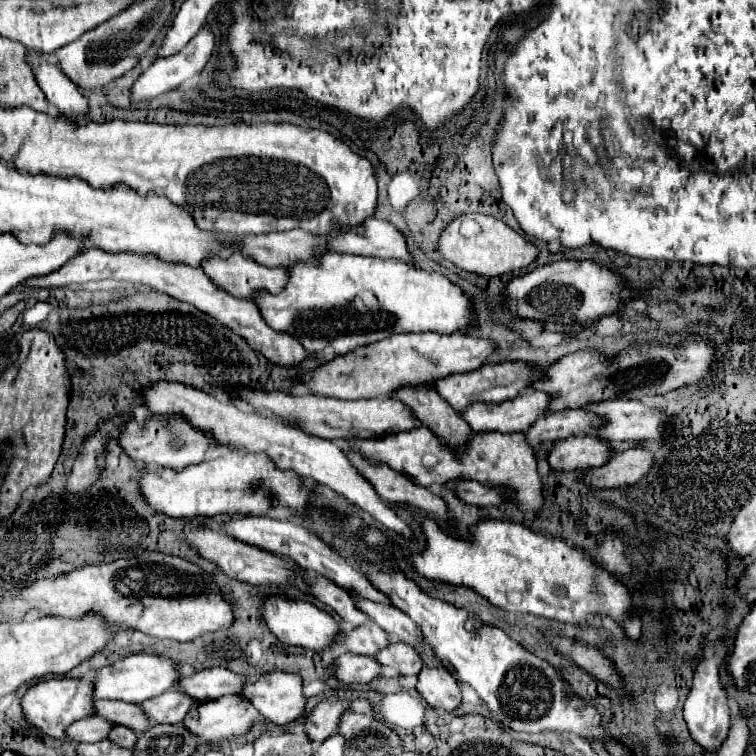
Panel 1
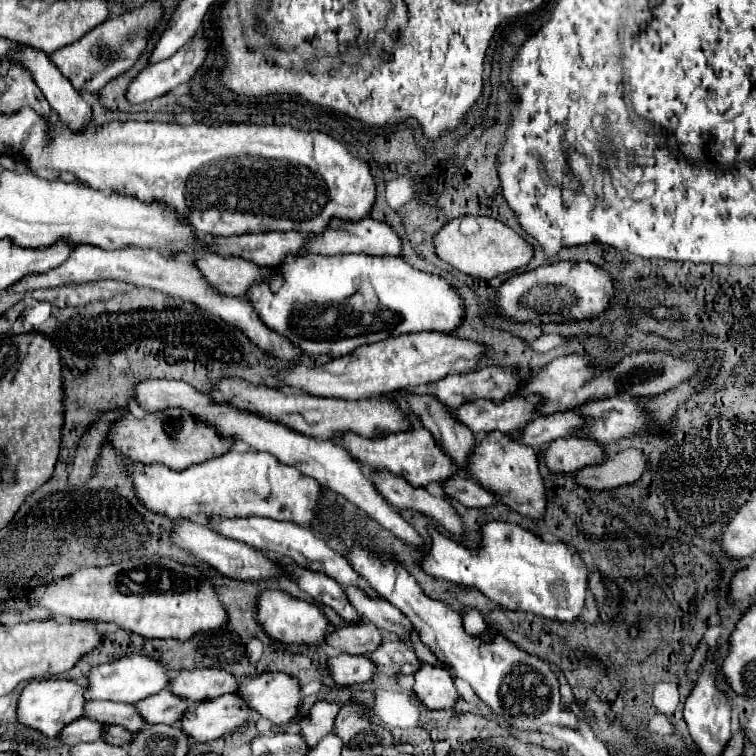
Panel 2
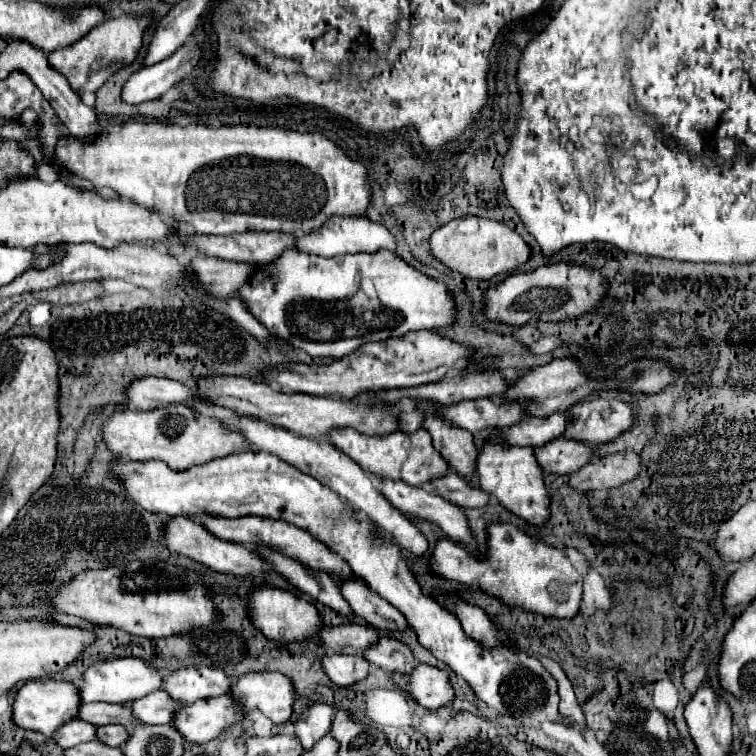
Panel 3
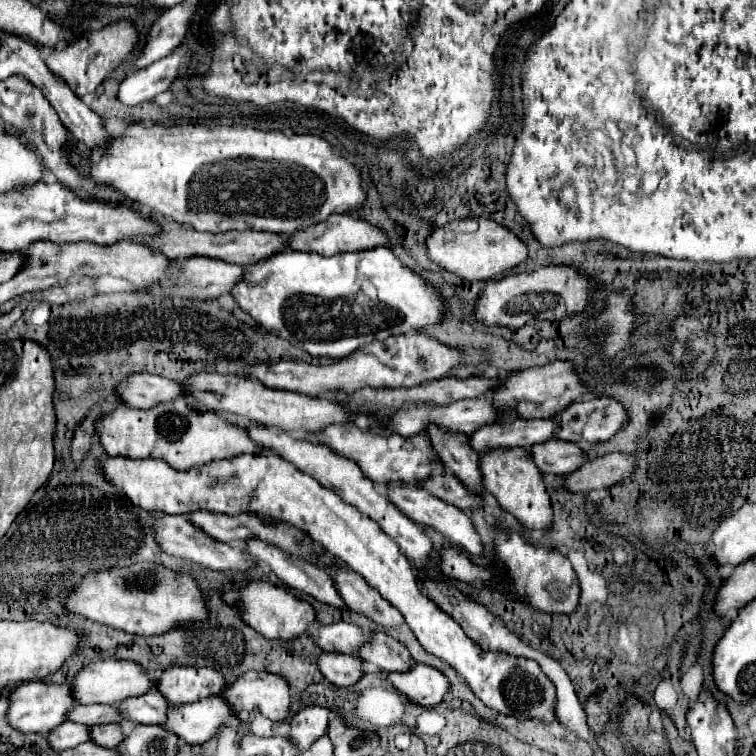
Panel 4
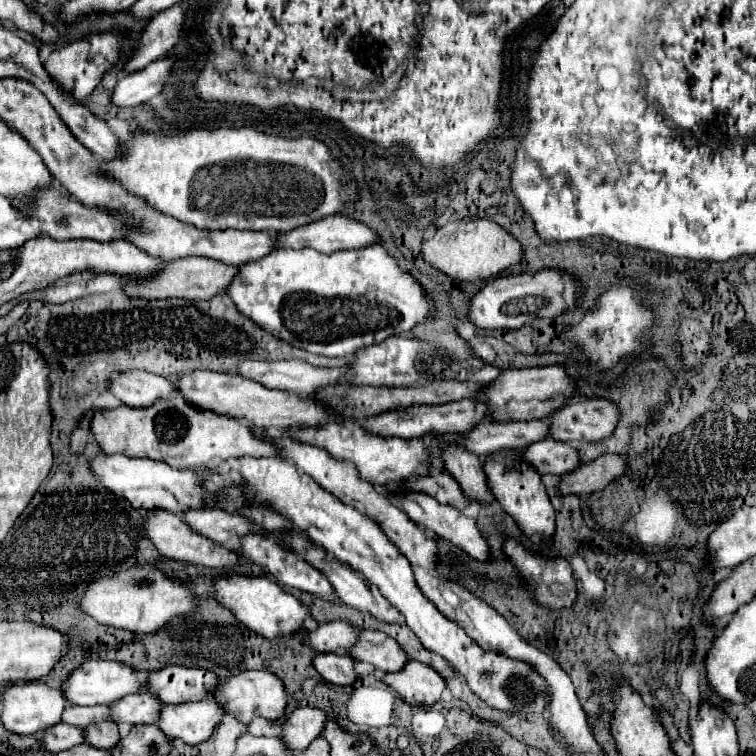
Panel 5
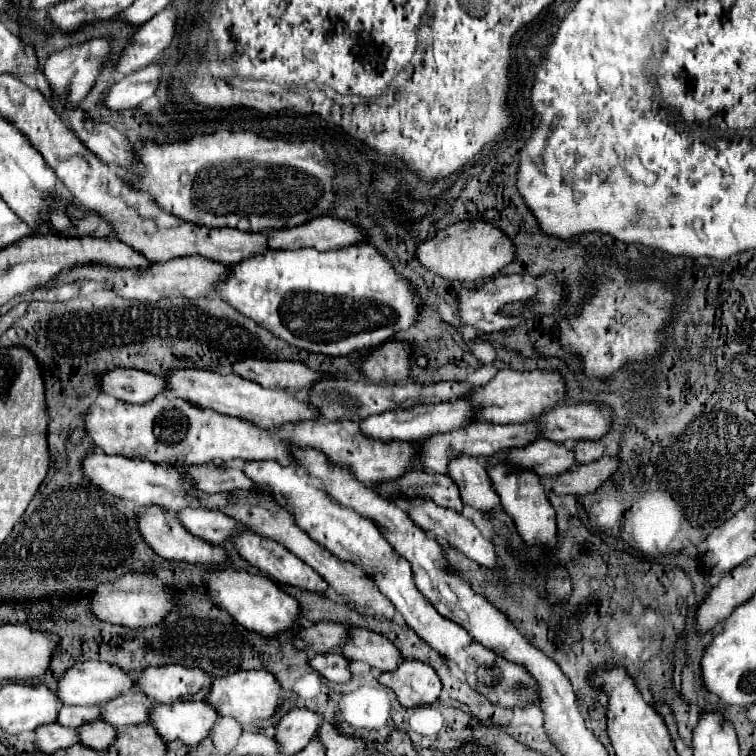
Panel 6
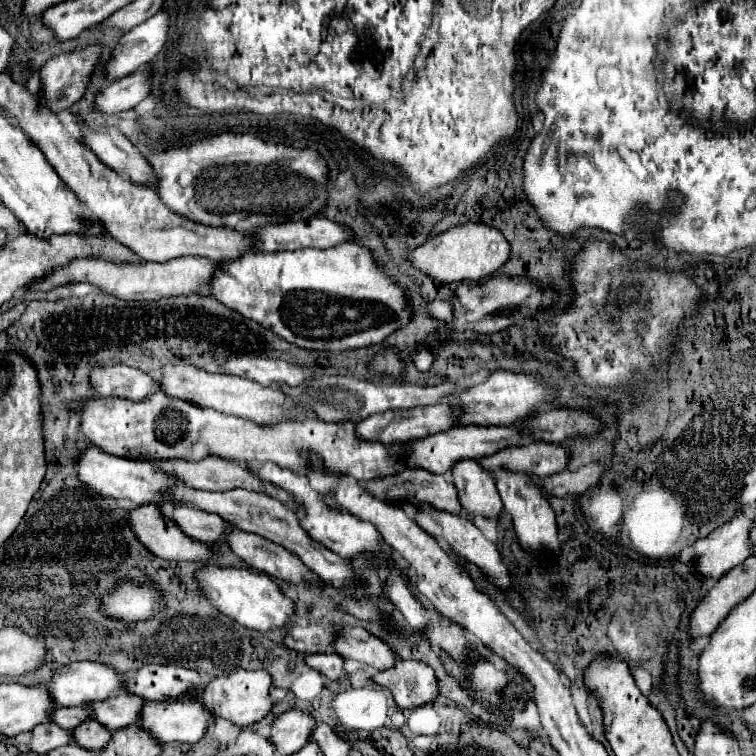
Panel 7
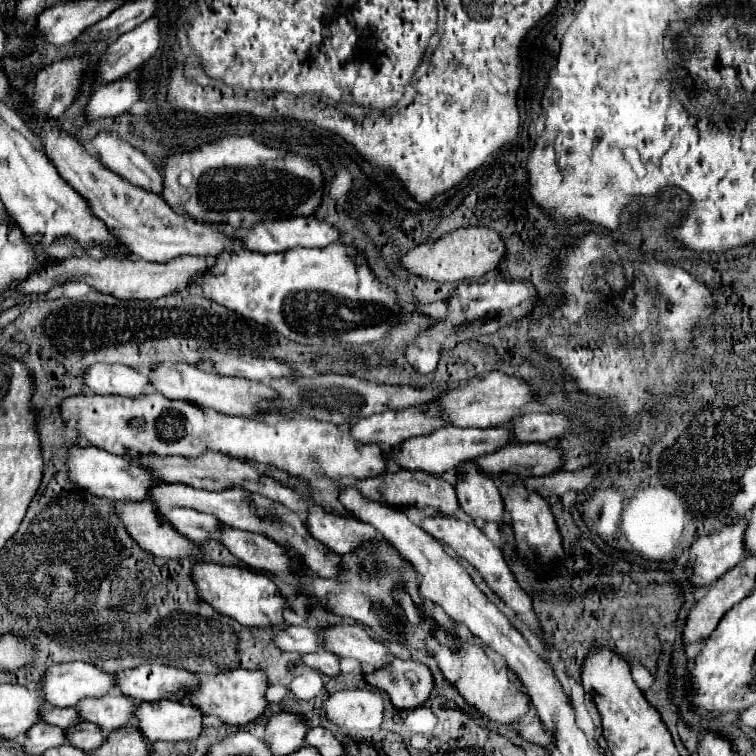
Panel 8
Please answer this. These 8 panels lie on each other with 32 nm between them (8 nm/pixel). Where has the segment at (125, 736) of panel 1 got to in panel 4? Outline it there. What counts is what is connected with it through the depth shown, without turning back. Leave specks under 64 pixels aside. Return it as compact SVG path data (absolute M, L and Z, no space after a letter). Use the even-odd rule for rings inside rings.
M94 724L90 728L92 728L92 742L98 746L116 748L124 740L118 724Z

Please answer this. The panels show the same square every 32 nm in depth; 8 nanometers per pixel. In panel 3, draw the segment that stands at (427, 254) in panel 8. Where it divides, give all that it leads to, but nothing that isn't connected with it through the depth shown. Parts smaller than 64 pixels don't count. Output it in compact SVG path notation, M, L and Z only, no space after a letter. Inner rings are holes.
M480 218L480 228L474 234L460 234L456 230L458 220L452 220L444 226L440 226L430 236L430 254L440 260L446 268L460 272L464 278L472 280L490 280L498 274L512 272L520 264L524 264L530 258L528 244L506 224L500 224L496 220Z

